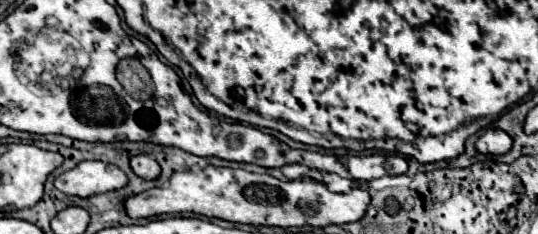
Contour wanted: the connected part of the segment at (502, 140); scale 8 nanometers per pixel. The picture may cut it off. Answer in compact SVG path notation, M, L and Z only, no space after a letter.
M488 128L476 142L478 152L482 154L506 154L512 148L512 138L504 132L504 130L496 130L496 128Z

